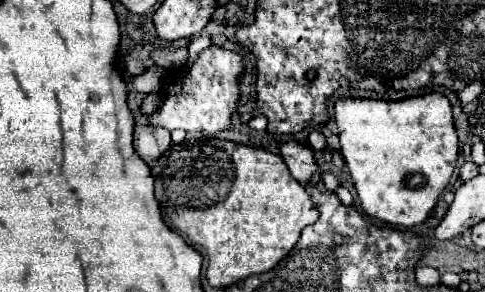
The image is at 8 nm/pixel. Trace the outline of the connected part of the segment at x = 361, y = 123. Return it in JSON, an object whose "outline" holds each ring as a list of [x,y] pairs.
{"outline":[[[441,92],[405,100],[369,100],[369,98],[339,98],[335,102],[335,122],[339,128],[341,152],[351,172],[353,186],[361,200],[365,214],[393,224],[393,226],[417,226],[433,210],[439,194],[445,190],[459,154],[457,130],[453,126],[451,104]]]}

